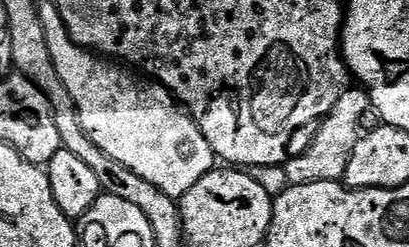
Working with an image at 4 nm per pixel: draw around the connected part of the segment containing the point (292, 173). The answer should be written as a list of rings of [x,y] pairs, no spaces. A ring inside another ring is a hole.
[[[346,88],[339,96],[335,108],[331,108],[331,112],[326,114],[320,125],[316,127],[317,135],[310,140],[309,147],[302,154],[294,153],[284,163],[290,186],[316,182],[341,182],[344,179],[347,164],[351,164],[351,152],[355,152],[355,144],[363,133],[361,121],[364,120],[365,113],[370,113],[371,110],[368,93],[361,88],[353,89]]]

